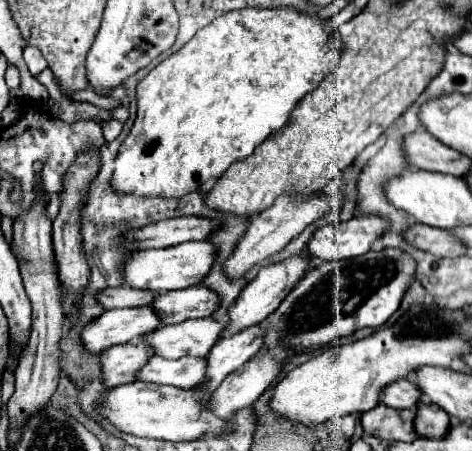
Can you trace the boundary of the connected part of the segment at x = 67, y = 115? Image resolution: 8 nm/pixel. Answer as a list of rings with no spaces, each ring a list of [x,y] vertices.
[[[45,68],[37,76],[37,80],[47,88],[49,112],[66,123],[72,124],[79,120],[103,121],[112,119],[109,111],[87,102],[72,101],[62,94],[55,82],[55,76],[51,74],[49,68]]]

